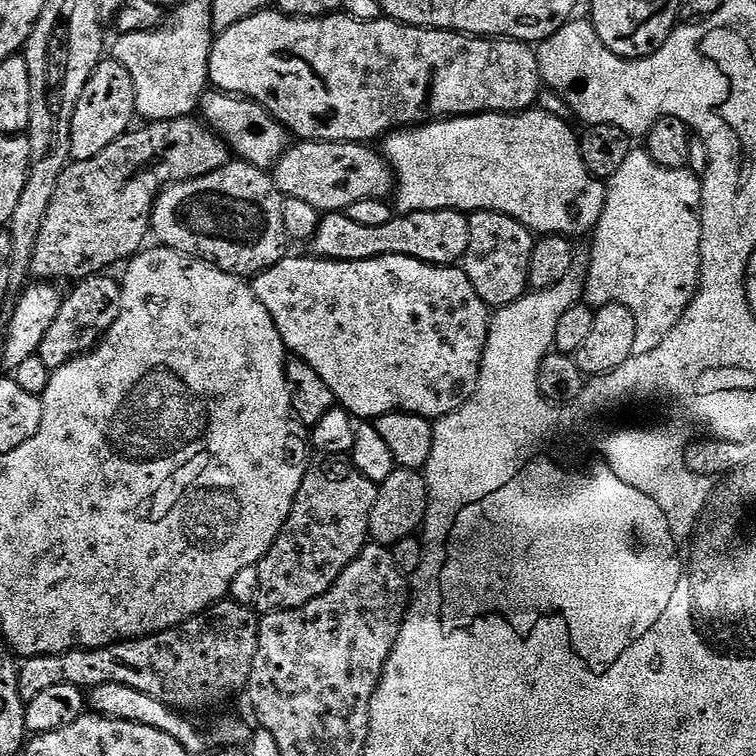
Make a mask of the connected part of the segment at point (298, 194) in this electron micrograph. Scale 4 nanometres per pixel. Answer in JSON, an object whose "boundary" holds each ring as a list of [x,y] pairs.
{"boundary":[[[305,140],[291,145],[271,169],[272,181],[285,198],[299,198],[321,212],[344,212],[354,202],[388,200],[394,192],[394,177],[379,151],[371,152],[367,143],[331,144]]]}

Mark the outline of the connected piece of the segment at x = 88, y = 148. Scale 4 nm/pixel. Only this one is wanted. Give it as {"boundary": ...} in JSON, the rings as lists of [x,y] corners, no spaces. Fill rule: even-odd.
{"boundary":[[[111,58],[101,59],[82,90],[82,98],[78,98],[78,106],[74,106],[74,118],[70,126],[72,160],[89,160],[102,154],[102,150],[106,150],[110,142],[114,142],[133,127],[135,116],[134,82],[130,82],[126,66]]]}

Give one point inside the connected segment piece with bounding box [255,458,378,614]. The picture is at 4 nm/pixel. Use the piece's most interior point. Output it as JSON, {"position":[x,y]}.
{"position":[325,531]}

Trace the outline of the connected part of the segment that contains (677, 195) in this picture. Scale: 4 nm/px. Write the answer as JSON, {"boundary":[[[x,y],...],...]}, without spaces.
{"boundary":[[[629,150],[624,155],[622,166],[618,166],[618,170],[614,170],[614,174],[607,177],[604,190],[604,209],[600,215],[600,221],[596,223],[590,236],[592,248],[590,247],[588,252],[588,277],[584,280],[582,300],[593,310],[604,308],[607,304],[617,304],[618,306],[624,306],[626,310],[630,310],[630,314],[634,316],[634,326],[636,327],[633,356],[650,354],[650,350],[654,350],[654,346],[658,346],[658,342],[662,342],[662,338],[666,338],[666,334],[670,334],[670,330],[674,330],[674,326],[690,306],[690,302],[696,293],[696,287],[700,285],[700,181],[701,177],[693,175],[688,168],[658,166],[646,150],[640,150],[640,152]]]}

